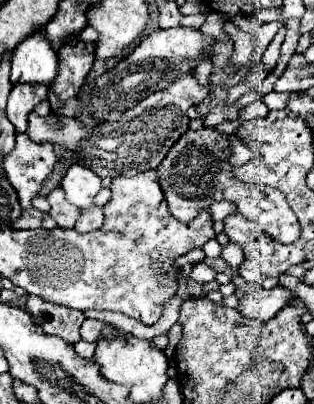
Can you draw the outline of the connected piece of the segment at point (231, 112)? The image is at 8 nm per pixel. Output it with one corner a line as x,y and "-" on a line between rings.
216,106
212,108
212,112
204,118
204,126
216,126
216,124
222,124
224,120
238,120
238,110
236,106

